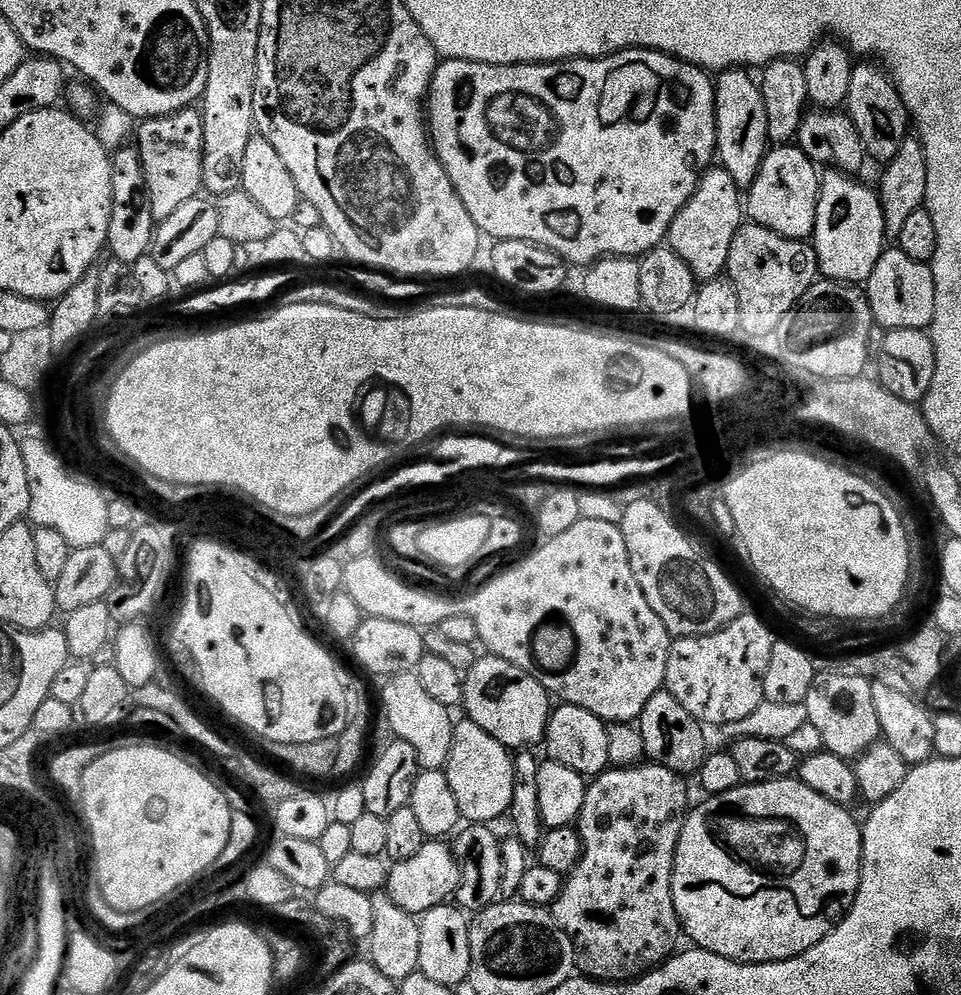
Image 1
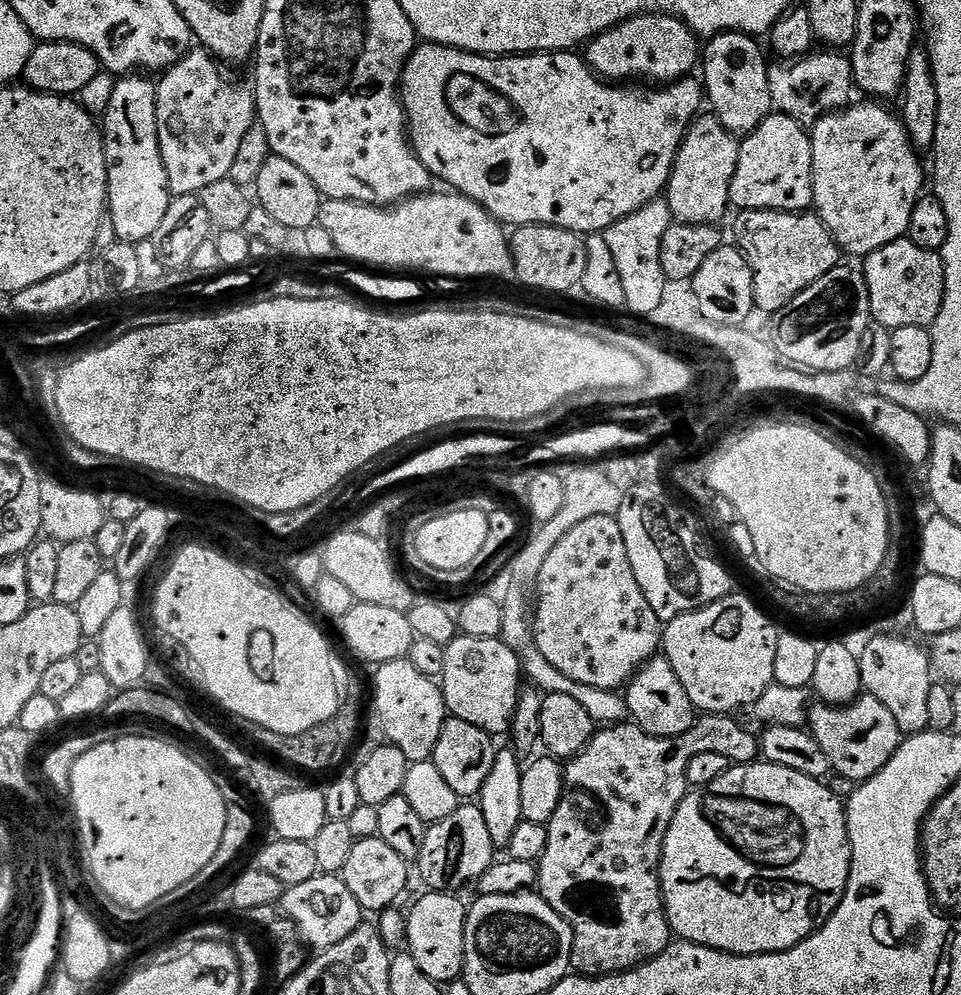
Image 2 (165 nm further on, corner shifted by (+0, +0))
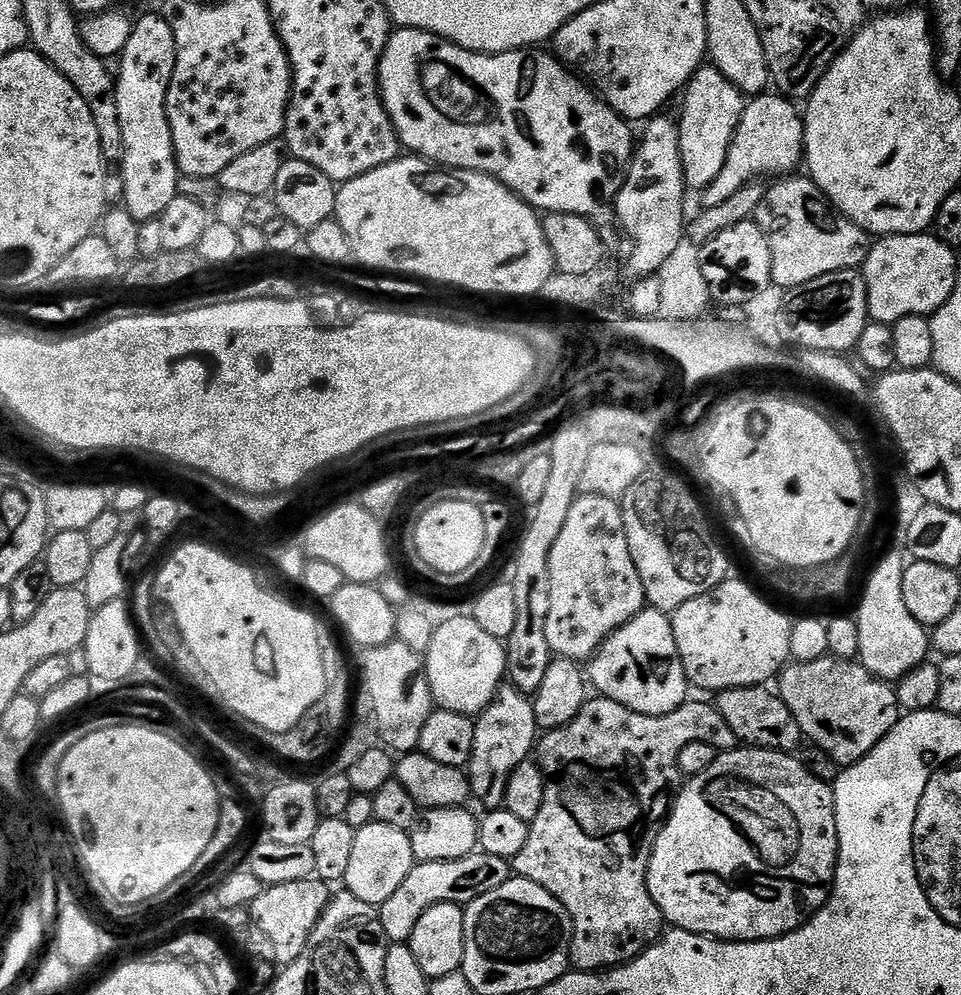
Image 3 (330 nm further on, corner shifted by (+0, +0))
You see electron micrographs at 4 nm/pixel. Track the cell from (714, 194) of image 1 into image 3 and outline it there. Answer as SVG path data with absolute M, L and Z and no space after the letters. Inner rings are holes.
M702 66L690 78L682 93L683 100L684 109L678 115L678 123L684 183L689 189L702 190L718 178L722 165L726 163L730 142L738 130L738 122L742 122L746 97L718 69Z

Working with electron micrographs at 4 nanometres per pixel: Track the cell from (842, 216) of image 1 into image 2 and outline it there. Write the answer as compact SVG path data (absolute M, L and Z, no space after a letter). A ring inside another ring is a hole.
M864 102L868 104L853 103L851 106L838 111L832 112L828 116L817 120L811 125L810 135L812 138L812 185L814 186L814 198L812 203L814 211L819 216L821 222L826 226L826 230L830 230L830 234L834 238L836 245L840 247L841 253L857 258L863 258L871 254L874 250L878 250L882 246L886 246L895 240L902 240L907 237L908 227L910 226L910 214L914 214L914 206L916 201L920 199L926 188L926 168L920 165L917 149L912 146L912 139L908 137L908 132L904 129L904 121L899 115L896 116L888 108L883 108L880 102Z

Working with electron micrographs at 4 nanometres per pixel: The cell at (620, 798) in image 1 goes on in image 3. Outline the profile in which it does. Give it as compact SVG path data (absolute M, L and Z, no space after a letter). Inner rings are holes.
M592 698L585 703L583 710L578 714L578 718L574 718L574 722L570 722L561 728L555 728L553 732L544 732L539 737L534 749L534 759L540 765L544 775L542 810L538 810L538 818L534 818L528 825L526 846L510 863L513 873L519 879L538 882L538 886L542 886L542 890L554 894L554 898L558 898L558 902L562 902L562 906L570 914L572 919L570 964L575 971L598 972L627 964L629 960L636 959L640 953L645 952L657 940L661 939L666 928L666 921L658 910L654 898L650 898L648 893L648 863L650 862L652 847L656 844L657 828L667 820L669 809L671 809L674 797L682 784L682 777L678 770L678 754L682 754L682 746L690 746L690 742L710 742L710 746L714 746L717 753L731 752L738 744L734 730L730 730L730 725L726 723L726 718L722 718L722 714L716 709L715 703L703 704L702 701L695 700L695 698L689 699L682 706L678 706L678 710L661 716L638 714L613 700Z

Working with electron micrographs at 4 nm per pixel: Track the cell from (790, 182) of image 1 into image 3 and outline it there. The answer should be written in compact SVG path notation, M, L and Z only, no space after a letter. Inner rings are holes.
M783 94L753 96L744 105L742 122L738 122L738 130L730 142L730 154L726 154L726 163L718 178L710 182L710 186L702 189L703 207L719 206L726 202L738 190L748 184L759 181L760 176L783 178L795 173L804 160L804 118L801 109L795 108L793 101Z

